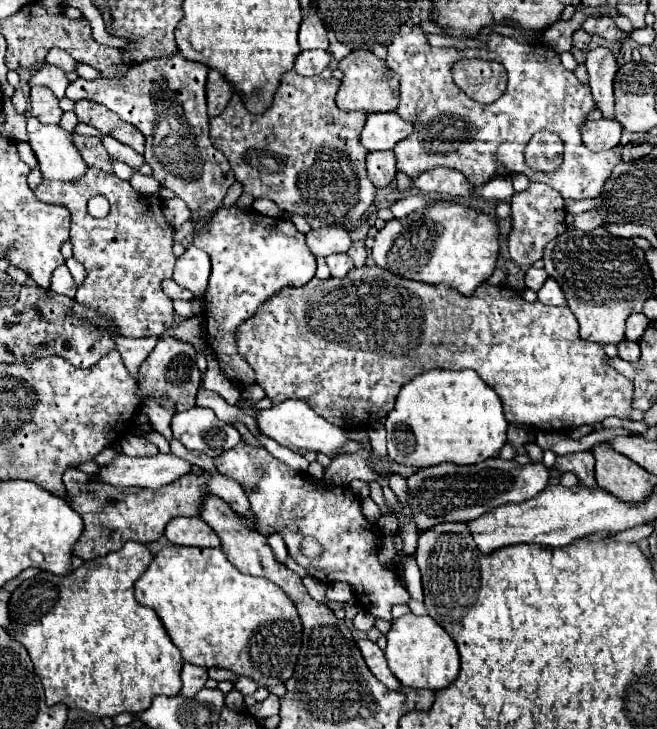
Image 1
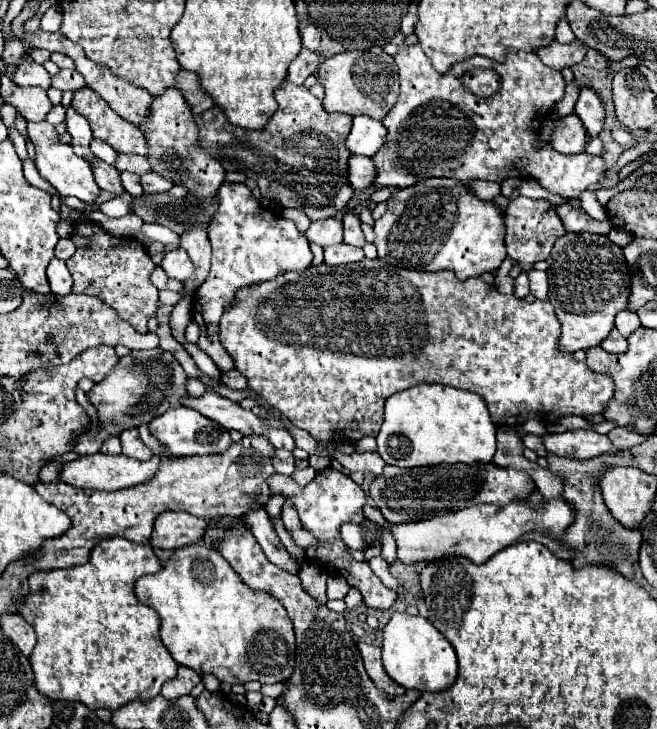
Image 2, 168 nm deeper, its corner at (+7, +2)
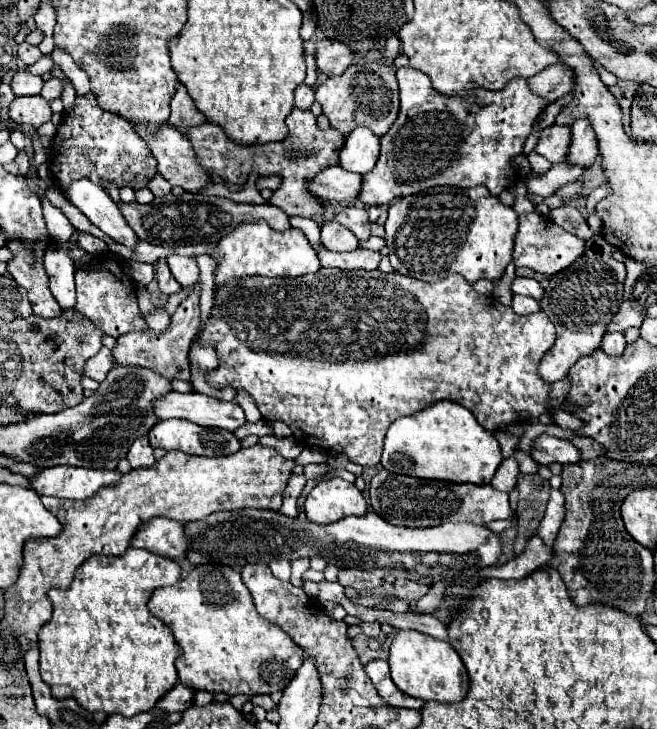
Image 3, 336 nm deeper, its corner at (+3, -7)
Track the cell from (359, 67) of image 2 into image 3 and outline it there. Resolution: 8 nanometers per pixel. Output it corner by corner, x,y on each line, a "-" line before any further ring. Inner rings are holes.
403,53
393,62
394,66
383,66
379,62
369,64
355,64
347,68
341,76
331,76
323,84
317,86
315,98
321,104
323,114
329,118
331,128
339,130
345,138
357,126
371,128
373,134
379,138
391,128
399,114
399,88
395,80
395,72
401,67
409,65
409,59

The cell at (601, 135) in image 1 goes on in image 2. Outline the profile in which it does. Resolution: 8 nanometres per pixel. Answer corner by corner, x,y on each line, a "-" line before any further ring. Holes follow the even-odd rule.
575,113
561,117
551,135
553,149
557,149
559,153
567,153
567,155
585,151
587,141
589,141
589,135
585,133
585,127
581,125
581,119

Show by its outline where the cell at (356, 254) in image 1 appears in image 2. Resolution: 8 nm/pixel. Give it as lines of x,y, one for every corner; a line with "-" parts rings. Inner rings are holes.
345,213
343,215
343,225
345,225
345,243
353,247
363,247
365,237
361,231
361,221
355,213

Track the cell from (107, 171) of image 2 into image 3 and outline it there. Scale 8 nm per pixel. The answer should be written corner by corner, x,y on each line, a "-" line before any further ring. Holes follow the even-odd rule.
185,192
181,196
173,196
173,194
163,196
147,206
121,204
119,208
139,240
145,240
149,244
163,244
163,246
185,246
191,242
193,244
217,242
225,234
229,234
229,230
233,230
233,226
237,226
241,222
265,220
273,230
281,230
281,232
291,228
289,216
281,208
277,208
269,202
265,202
265,204
237,204
237,202
227,200
227,198
189,194
189,192

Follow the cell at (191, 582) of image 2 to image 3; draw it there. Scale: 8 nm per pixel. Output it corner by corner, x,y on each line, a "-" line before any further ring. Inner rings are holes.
211,564
197,566
177,584
155,590
149,600
149,610
171,628
175,642
183,648
183,654
177,658
175,666
179,672
179,682
193,690
205,690
211,694
225,692
229,696
271,694
283,690
303,664
303,650
277,624
257,614
251,592
243,584
241,574
233,568

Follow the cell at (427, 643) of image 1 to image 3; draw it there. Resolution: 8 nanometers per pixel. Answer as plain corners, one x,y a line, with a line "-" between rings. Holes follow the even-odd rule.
403,630
397,632
391,644
391,678
399,686
401,692
413,698
421,698
425,702
461,702
469,690
469,674
459,658
457,650
443,640
435,640
427,634

